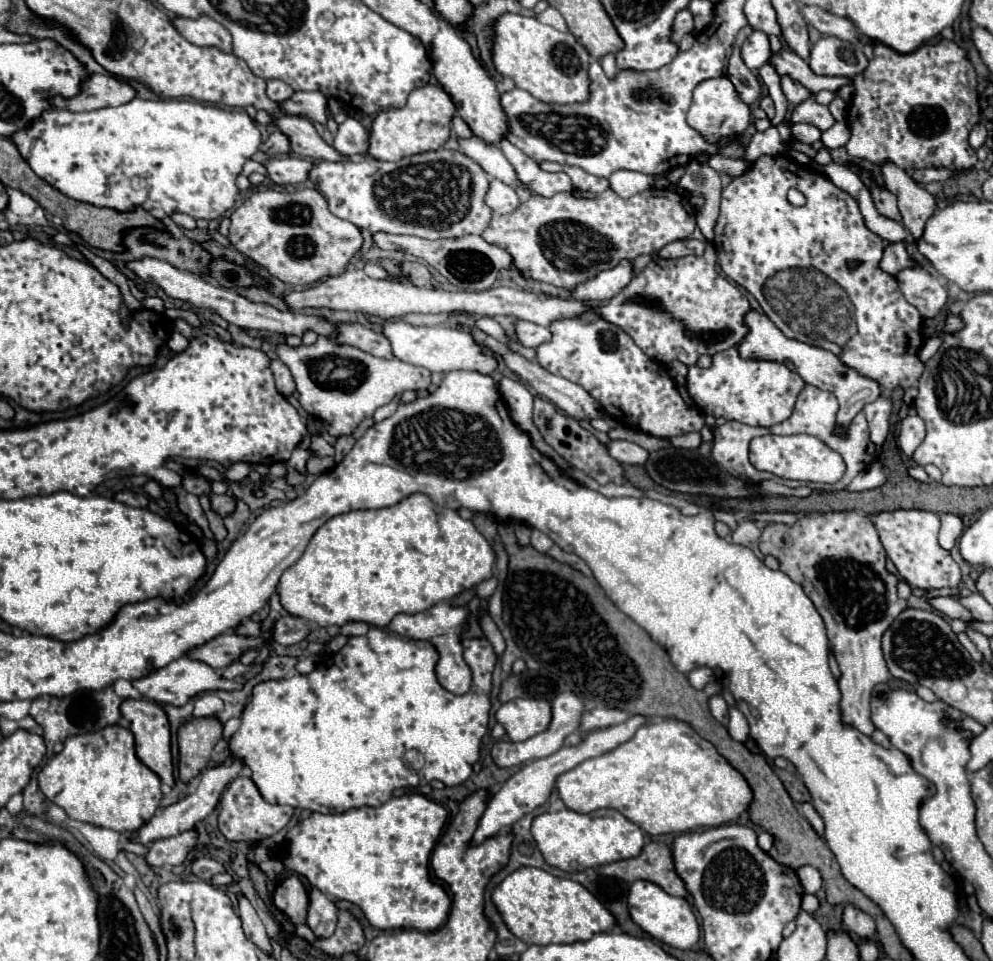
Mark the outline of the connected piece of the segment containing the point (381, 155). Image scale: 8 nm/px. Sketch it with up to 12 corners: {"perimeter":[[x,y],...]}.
{"perimeter":[[439,85],[373,119],[367,155],[399,161],[451,135],[455,105]]}

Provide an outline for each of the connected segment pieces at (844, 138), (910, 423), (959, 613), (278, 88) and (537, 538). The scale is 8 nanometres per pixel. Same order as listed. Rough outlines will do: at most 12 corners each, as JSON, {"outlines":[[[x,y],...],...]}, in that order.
{"outlines":[[[835,123],[823,131],[825,149],[839,149],[851,137],[845,123]],[[919,415],[901,421],[897,443],[907,457],[925,437],[925,421]],[[951,597],[933,599],[933,607],[951,619],[973,621],[959,601]],[[267,81],[267,97],[281,103],[293,95],[283,81]],[[533,531],[531,547],[535,551],[549,551],[553,541],[541,533]]]}

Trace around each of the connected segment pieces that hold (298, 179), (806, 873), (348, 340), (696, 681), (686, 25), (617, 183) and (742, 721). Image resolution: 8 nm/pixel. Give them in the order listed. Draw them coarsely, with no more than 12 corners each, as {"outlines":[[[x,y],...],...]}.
{"outlines":[[[271,157],[267,175],[277,185],[303,183],[313,167],[301,157]],[[809,865],[797,869],[805,893],[817,893],[821,875]],[[335,323],[335,343],[391,359],[389,341],[359,323]],[[707,667],[693,669],[687,675],[695,689],[703,689],[711,679],[713,671]],[[689,9],[677,13],[671,27],[671,41],[679,43],[693,31]],[[615,171],[609,177],[619,197],[651,189],[655,177],[637,171]],[[729,707],[729,735],[747,741],[749,725],[737,707]]]}

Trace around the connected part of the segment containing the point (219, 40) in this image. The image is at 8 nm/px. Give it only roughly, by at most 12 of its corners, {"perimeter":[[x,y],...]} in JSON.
{"perimeter":[[207,15],[171,23],[193,45],[231,53],[231,33]]}

